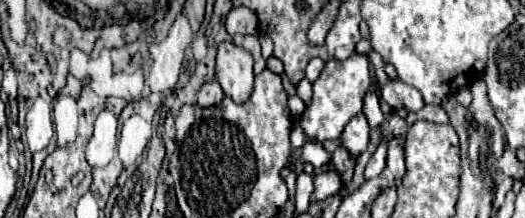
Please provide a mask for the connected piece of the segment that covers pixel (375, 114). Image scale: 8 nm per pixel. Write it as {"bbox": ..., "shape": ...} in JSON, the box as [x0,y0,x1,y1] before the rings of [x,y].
{"bbox":[363,85,383,127],"shape":[[[369,85],[365,99],[363,99],[363,115],[367,117],[371,127],[379,127],[383,123],[383,113],[379,107],[379,97],[377,97],[377,87]]]}

